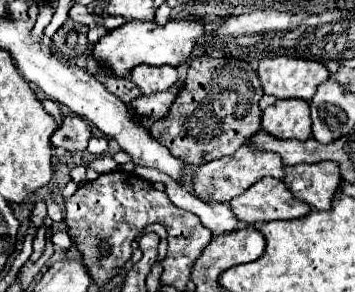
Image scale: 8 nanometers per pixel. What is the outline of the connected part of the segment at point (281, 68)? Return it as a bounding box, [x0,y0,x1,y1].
[258,56,330,100]

